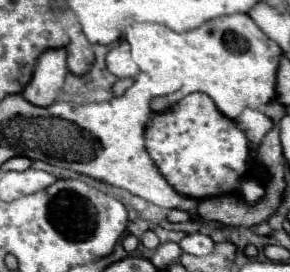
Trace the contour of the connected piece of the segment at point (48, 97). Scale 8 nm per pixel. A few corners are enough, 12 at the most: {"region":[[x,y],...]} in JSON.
{"region":[[65,50],[43,52],[23,98],[41,108],[57,100],[67,76]]}

